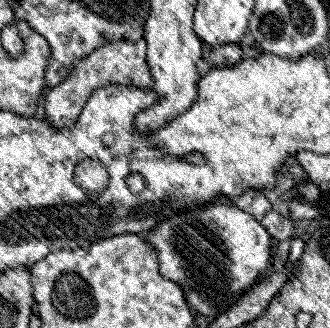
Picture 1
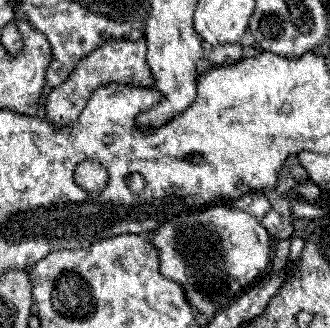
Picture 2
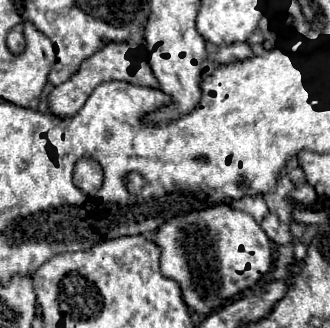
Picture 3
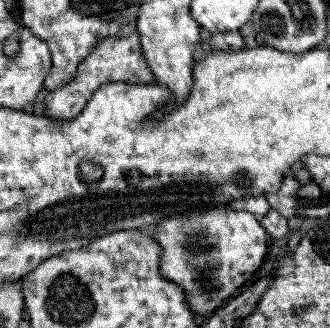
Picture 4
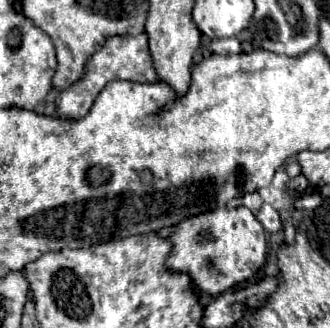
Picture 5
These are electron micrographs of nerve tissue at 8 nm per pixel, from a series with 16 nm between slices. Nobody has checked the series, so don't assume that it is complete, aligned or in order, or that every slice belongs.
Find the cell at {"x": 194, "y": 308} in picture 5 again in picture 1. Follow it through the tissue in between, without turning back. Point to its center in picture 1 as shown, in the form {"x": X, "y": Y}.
{"x": 111, "y": 295}

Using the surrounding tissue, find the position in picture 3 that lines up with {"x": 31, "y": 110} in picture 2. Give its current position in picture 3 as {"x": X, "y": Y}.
{"x": 31, "y": 105}

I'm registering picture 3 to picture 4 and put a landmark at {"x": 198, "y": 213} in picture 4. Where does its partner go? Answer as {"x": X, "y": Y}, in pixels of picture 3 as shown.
{"x": 198, "y": 214}

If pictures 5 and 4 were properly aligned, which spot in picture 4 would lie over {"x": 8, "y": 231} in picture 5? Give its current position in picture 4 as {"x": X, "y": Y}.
{"x": 16, "y": 232}

